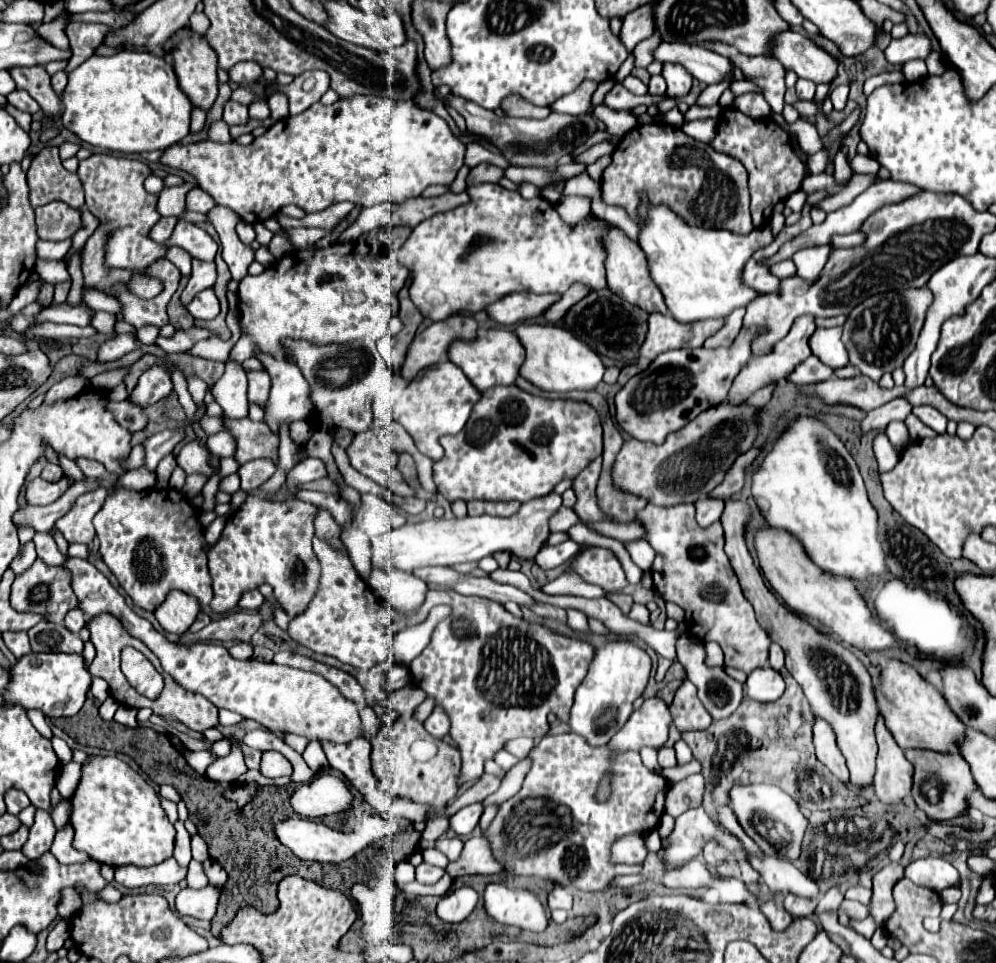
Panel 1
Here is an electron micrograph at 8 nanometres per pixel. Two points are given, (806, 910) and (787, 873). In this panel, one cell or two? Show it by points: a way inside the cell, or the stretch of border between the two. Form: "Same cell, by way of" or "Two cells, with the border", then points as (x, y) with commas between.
Two cells, with the border (783, 896), (786, 894), (793, 894), (796, 895), (798, 898), (805, 898), (808, 900), (817, 901)

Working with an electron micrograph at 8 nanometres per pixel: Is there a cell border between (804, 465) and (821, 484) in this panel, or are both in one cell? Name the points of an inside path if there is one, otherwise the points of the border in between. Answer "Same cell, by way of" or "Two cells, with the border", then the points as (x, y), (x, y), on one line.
Same cell, by way of (811, 474)

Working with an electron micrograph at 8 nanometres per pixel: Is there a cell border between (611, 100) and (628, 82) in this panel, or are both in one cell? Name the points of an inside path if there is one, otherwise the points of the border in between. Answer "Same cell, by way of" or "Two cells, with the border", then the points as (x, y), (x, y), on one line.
Two cells, with the border (622, 83), (623, 87), (625, 87), (625, 89), (630, 91), (630, 93), (633, 93), (634, 95), (638, 95), (640, 97), (649, 94)

